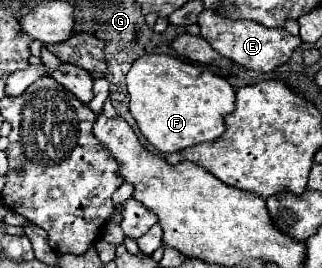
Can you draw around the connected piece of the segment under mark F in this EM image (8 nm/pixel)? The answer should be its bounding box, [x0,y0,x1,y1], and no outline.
[125,55,235,153]

